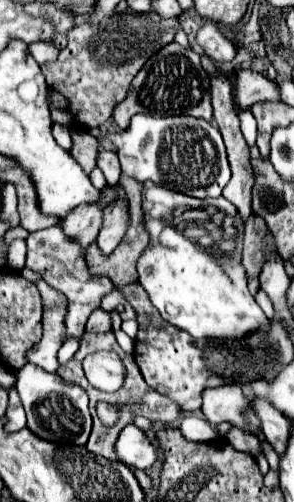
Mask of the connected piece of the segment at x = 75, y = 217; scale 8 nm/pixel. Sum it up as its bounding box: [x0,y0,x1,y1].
[61,187,115,253]

